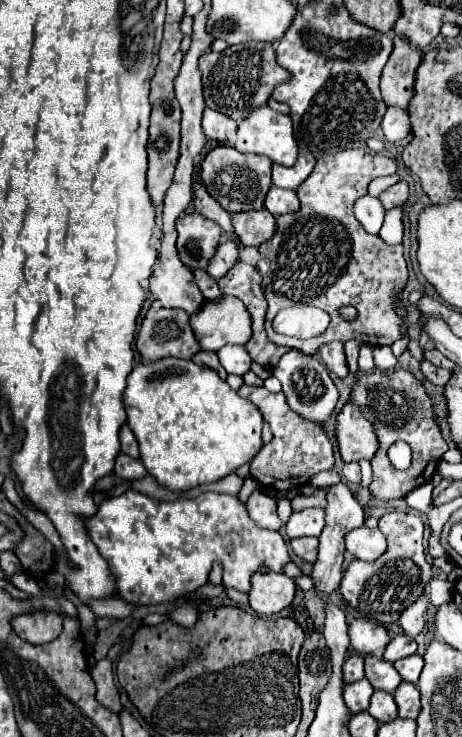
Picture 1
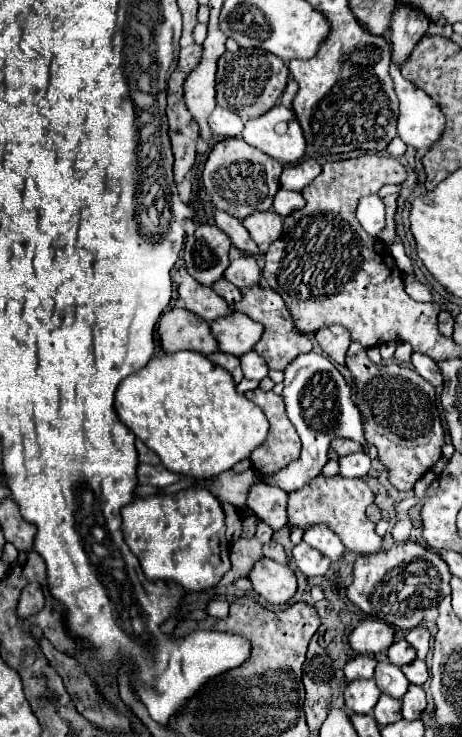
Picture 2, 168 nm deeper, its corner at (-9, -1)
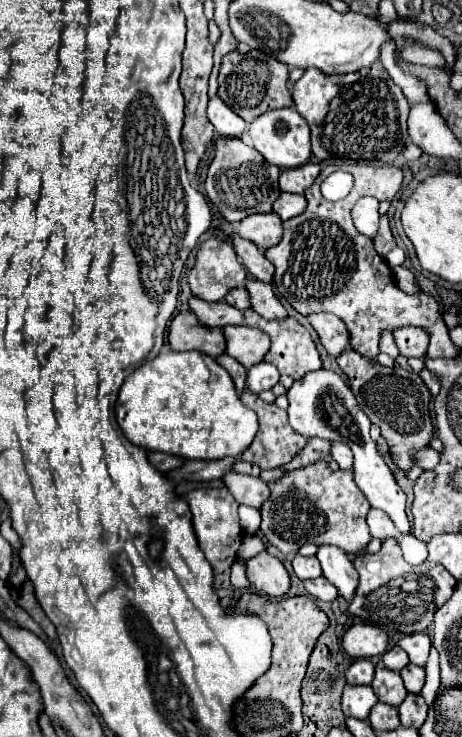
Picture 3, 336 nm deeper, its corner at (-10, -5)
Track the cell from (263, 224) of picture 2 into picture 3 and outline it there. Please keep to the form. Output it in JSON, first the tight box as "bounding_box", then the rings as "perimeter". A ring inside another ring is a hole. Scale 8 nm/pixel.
{"bounding_box":[238,214,282,250],"perimeter":[[[252,214],[240,220],[238,234],[250,242],[254,242],[258,248],[268,250],[274,244],[282,240],[282,220],[278,214]]]}

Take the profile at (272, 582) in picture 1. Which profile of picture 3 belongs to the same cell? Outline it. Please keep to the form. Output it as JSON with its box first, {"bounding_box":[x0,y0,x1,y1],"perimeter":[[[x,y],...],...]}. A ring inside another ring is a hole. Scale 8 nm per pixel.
{"bounding_box":[246,552,290,598],"perimeter":[[[260,552],[246,562],[246,578],[258,592],[272,598],[288,594],[290,588],[288,570],[276,556],[270,556],[268,552]]]}

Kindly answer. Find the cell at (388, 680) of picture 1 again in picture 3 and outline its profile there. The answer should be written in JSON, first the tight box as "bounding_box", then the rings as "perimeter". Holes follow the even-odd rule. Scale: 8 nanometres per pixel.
{"bounding_box":[370,664,408,708],"perimeter":[[[382,664],[376,666],[376,674],[374,674],[374,680],[372,680],[370,686],[372,686],[372,690],[374,690],[374,694],[378,696],[380,702],[396,706],[396,708],[402,704],[402,700],[408,694],[404,684],[402,684],[400,674],[394,672],[394,670],[388,670]]]}

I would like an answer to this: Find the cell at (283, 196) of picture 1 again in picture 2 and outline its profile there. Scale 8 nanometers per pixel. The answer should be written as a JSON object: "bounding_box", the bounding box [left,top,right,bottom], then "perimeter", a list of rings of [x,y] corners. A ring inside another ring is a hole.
{"bounding_box":[273,190,305,216],"perimeter":[[[279,190],[275,194],[275,202],[273,202],[273,208],[277,214],[281,216],[289,216],[293,214],[295,210],[301,210],[305,206],[305,198],[301,196],[301,192],[289,192],[289,190]]]}

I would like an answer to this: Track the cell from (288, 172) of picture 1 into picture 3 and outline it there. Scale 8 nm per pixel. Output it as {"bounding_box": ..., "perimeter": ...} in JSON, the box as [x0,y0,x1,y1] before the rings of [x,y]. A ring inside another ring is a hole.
{"bounding_box":[280,162,320,194],"perimeter":[[[308,162],[308,164],[298,166],[298,168],[282,170],[282,174],[280,174],[280,190],[282,192],[302,194],[306,188],[310,188],[314,184],[318,174],[320,174],[320,164],[316,164],[316,162]]]}

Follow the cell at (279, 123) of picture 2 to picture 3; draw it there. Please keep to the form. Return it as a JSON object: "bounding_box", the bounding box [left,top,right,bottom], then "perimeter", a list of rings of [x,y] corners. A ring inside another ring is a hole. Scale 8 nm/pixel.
{"bounding_box":[248,108,310,170],"perimeter":[[[282,108],[282,110],[270,110],[262,116],[258,116],[248,130],[254,148],[266,158],[268,164],[274,164],[282,170],[302,166],[310,160],[310,128],[308,122],[294,110],[294,108]]]}

